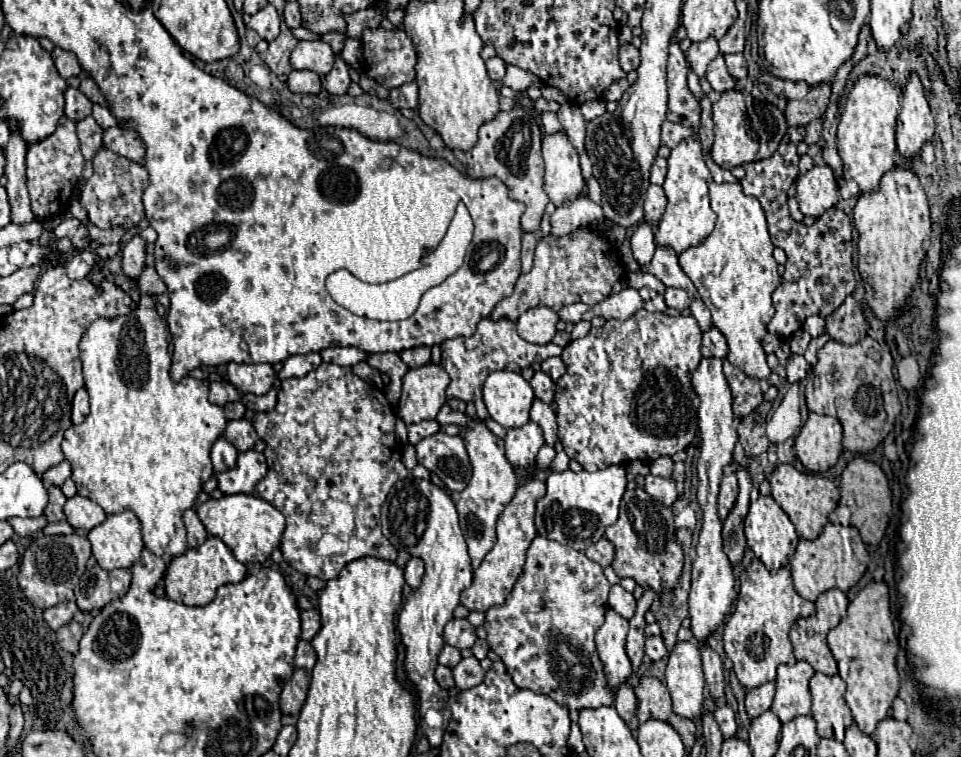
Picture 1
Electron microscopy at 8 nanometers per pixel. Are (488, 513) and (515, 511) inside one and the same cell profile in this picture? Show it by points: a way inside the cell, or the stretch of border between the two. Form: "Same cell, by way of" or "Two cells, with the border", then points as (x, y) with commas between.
Two cells, with the border (473, 570), (477, 570), (480, 567), (486, 554), (492, 550), (497, 542), (496, 528), (498, 518), (504, 512), (505, 507), (510, 503), (519, 487)

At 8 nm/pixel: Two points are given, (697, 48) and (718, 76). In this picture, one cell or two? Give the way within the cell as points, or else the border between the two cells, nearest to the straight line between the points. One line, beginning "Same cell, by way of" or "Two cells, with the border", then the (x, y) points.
Two cells, with the border (705, 76), (707, 67), (710, 65), (710, 62), (712, 62), (714, 58), (717, 58), (721, 53)

